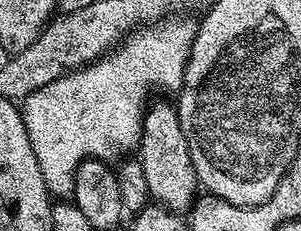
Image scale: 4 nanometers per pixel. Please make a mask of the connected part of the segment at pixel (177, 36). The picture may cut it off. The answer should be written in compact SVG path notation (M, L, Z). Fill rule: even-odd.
M166 18L156 26L130 32L116 48L100 56L93 64L55 78L55 82L25 97L20 110L27 138L31 138L31 150L35 150L35 158L39 162L39 170L43 172L47 190L54 197L72 197L75 170L79 170L85 160L113 162L120 152L129 152L132 148L134 151L140 145L141 123L145 120L145 110L151 100L149 92L162 88L173 94L180 89L185 77L185 63L189 60L189 51L193 45L195 24L194 21L177 19L181 18Z

